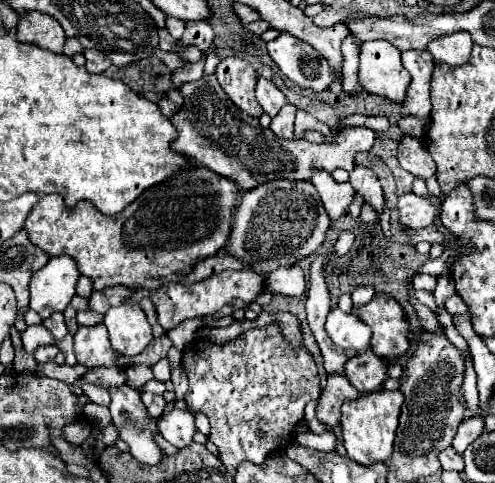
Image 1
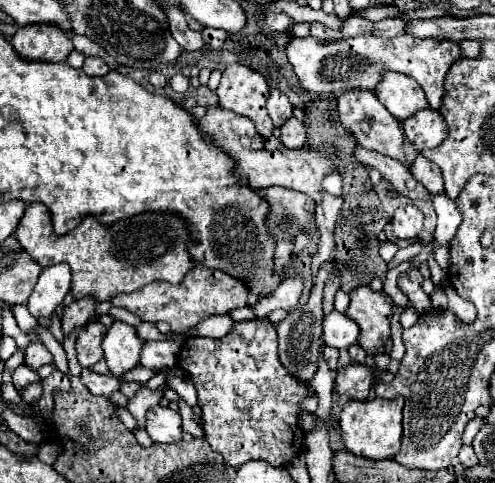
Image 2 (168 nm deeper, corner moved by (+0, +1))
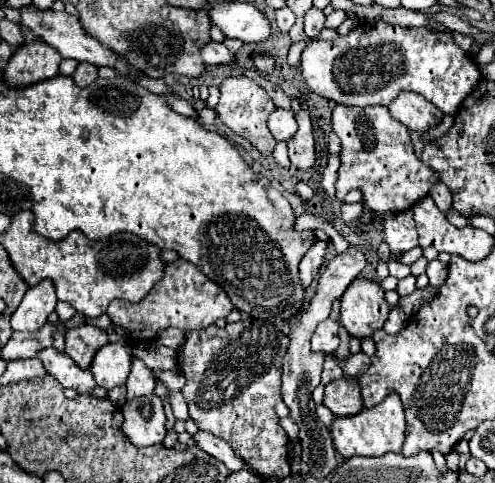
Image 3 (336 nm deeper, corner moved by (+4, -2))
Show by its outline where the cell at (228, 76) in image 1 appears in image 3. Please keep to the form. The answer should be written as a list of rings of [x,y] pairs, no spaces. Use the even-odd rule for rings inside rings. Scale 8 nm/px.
[[[238,76],[238,78],[226,78],[220,84],[220,102],[216,106],[218,118],[222,124],[226,124],[232,132],[236,132],[238,136],[246,138],[262,156],[272,156],[272,150],[276,146],[274,136],[268,130],[268,116],[274,110],[274,102],[270,100],[270,96],[250,78],[246,76]]]

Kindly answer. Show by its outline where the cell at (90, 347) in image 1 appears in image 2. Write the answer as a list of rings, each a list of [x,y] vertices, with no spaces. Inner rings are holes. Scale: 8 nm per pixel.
[[[88,321],[80,331],[76,339],[76,351],[78,361],[82,367],[92,367],[102,359],[102,339],[106,335],[106,327],[98,321]]]

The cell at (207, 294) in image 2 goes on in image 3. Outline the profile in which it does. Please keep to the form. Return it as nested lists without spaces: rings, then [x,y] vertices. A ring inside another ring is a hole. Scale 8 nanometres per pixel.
[[[176,260],[164,266],[164,278],[150,290],[150,294],[140,304],[130,304],[126,300],[112,300],[108,306],[108,316],[114,326],[128,330],[130,338],[136,342],[154,340],[160,330],[176,326],[184,332],[196,328],[208,328],[218,318],[226,318],[234,306],[230,304],[226,292],[212,280],[208,280],[194,264],[188,260]]]

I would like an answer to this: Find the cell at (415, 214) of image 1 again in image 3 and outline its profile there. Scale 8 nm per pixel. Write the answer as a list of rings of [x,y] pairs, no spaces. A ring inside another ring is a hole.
[[[412,210],[394,212],[384,218],[384,240],[394,254],[402,254],[418,244]]]

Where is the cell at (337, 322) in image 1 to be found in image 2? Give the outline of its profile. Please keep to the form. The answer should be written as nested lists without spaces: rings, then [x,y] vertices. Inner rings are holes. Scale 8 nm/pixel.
[[[336,309],[324,319],[324,341],[330,347],[348,349],[350,345],[356,343],[358,333],[360,327],[344,313],[338,313]]]

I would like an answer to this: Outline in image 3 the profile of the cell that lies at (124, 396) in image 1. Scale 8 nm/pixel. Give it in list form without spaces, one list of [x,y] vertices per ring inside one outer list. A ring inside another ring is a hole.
[[[44,348],[38,352],[38,358],[44,364],[44,370],[54,376],[64,388],[74,388],[80,394],[90,392],[94,388],[94,378],[90,370],[78,368],[66,354],[58,352],[56,348]]]

